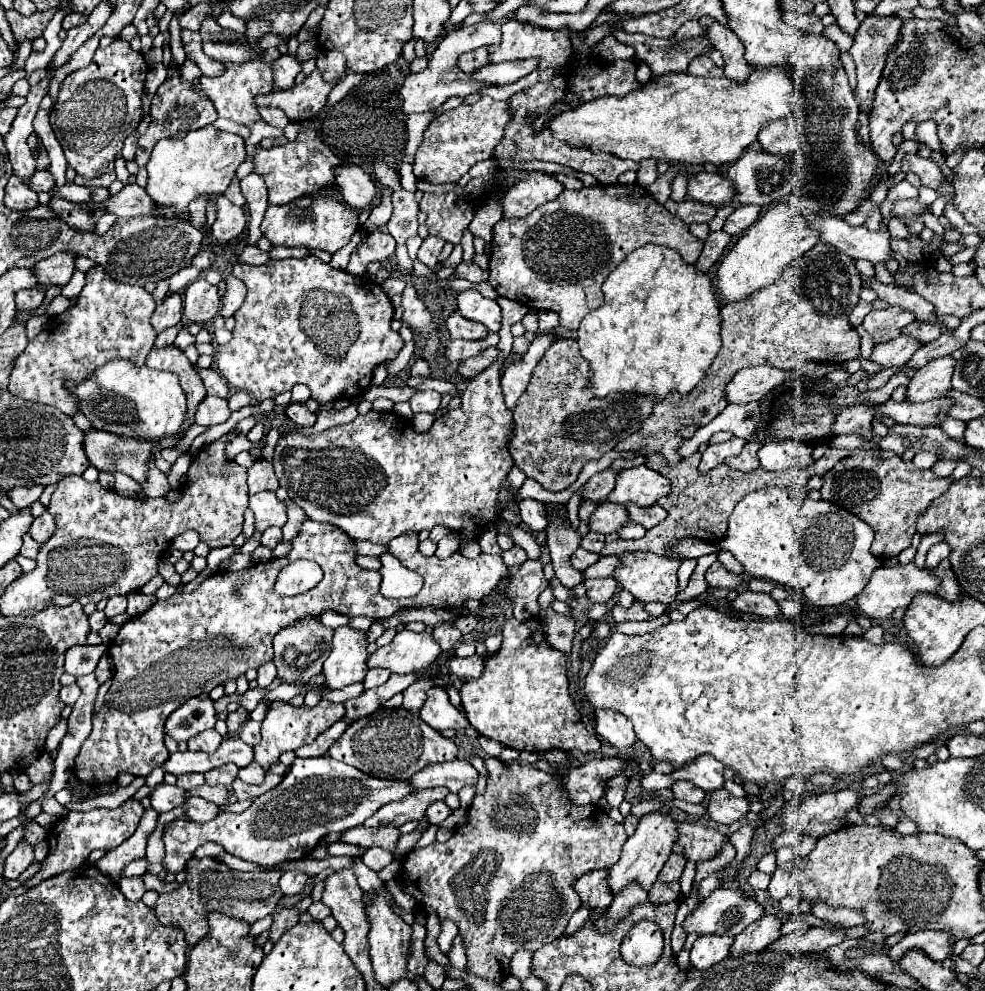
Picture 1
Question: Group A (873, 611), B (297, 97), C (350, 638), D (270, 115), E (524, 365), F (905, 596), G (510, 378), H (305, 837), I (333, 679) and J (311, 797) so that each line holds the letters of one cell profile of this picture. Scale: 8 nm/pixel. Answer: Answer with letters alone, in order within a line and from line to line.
A F
B
C I
D
E G
H J

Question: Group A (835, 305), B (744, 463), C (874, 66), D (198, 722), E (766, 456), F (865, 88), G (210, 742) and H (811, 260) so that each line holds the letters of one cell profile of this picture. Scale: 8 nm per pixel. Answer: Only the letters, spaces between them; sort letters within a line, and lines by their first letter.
A H
B
C F
D
E
G

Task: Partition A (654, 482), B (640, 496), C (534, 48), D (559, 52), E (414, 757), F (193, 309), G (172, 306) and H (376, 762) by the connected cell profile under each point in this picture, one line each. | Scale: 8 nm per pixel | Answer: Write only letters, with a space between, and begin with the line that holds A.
A B
C D
E H
F
G

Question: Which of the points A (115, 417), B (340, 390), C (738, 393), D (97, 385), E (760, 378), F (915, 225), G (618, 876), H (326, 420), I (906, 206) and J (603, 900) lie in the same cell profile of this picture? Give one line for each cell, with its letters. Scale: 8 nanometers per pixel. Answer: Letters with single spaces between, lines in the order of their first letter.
A D
B
C E
F I
G
H
J

